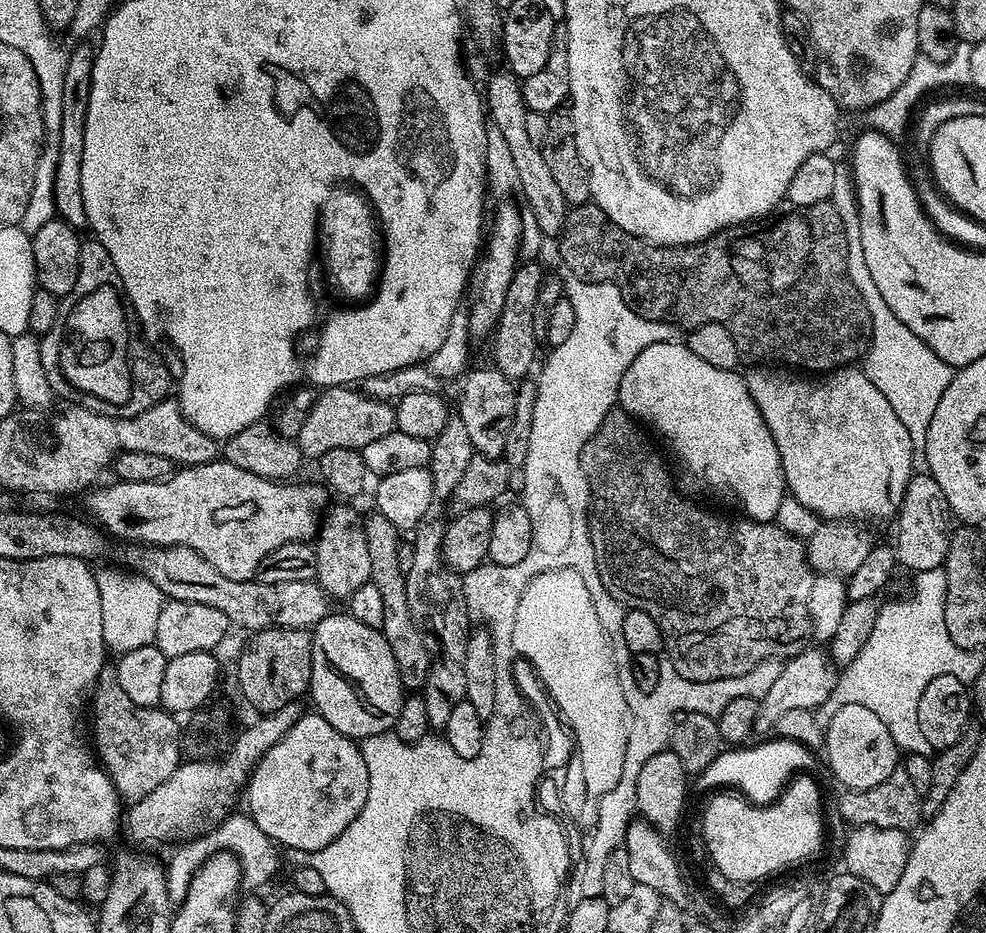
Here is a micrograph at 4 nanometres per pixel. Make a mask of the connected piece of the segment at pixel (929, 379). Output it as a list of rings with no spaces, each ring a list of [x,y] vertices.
[[[852,276],[850,282],[862,294],[862,298],[868,303],[868,312],[872,315],[872,340],[868,344],[868,351],[862,357],[862,370],[886,394],[886,402],[894,406],[894,414],[902,418],[902,426],[910,434],[912,443],[912,466],[916,470],[927,469],[926,462],[926,430],[930,426],[930,418],[934,418],[934,406],[942,398],[946,386],[950,386],[954,370],[910,326],[902,323],[886,306],[882,294],[878,294],[878,286],[874,286],[874,277]]]

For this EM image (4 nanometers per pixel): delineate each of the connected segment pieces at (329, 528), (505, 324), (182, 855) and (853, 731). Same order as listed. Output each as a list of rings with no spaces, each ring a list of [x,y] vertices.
[[[336,502],[323,513],[320,531],[318,533],[318,555],[320,558],[320,571],[318,573],[318,582],[324,589],[327,590],[329,597],[347,598],[351,596],[354,590],[358,590],[358,586],[369,583],[372,575],[370,574],[370,554],[366,547],[366,530],[364,529],[365,517],[359,516],[354,509],[351,508],[351,503]]]
[[[524,262],[517,267],[514,278],[510,278],[510,290],[506,290],[506,303],[502,306],[502,314],[498,318],[496,331],[490,340],[492,356],[496,359],[493,360],[495,368],[513,382],[523,381],[529,375],[527,372],[531,370],[532,363],[534,363],[533,368],[537,363],[538,341],[534,336],[533,307],[545,275],[545,269],[540,269],[536,262]]]
[[[242,812],[231,813],[219,827],[212,829],[211,832],[203,836],[193,837],[183,841],[172,856],[169,864],[166,864],[166,875],[168,878],[168,897],[174,904],[183,901],[189,888],[191,878],[203,865],[206,859],[217,852],[231,851],[237,857],[242,868],[241,885],[248,890],[254,890],[257,884],[266,883],[278,868],[279,849],[268,835],[262,833],[257,823],[252,820],[251,815]]]
[[[842,706],[837,712],[831,713],[829,724],[826,724],[822,752],[828,755],[828,768],[836,775],[836,780],[845,789],[857,792],[870,790],[878,786],[878,782],[886,782],[890,774],[898,767],[898,749],[894,738],[890,738],[890,730],[886,730],[883,722],[866,706]]]

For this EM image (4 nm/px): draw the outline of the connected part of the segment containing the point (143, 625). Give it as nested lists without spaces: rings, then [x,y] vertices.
[[[116,568],[99,569],[96,572],[98,594],[102,598],[102,638],[109,653],[123,654],[138,650],[138,646],[155,644],[158,630],[158,614],[162,614],[165,596],[154,582],[131,571],[119,572]]]

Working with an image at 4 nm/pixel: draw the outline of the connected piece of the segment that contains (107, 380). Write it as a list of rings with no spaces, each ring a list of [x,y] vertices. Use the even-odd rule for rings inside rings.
[[[115,287],[94,290],[70,310],[64,326],[62,368],[68,368],[68,376],[80,388],[88,388],[88,392],[96,392],[104,400],[124,400],[132,383],[127,348],[130,329],[124,308],[126,312],[125,301]]]

